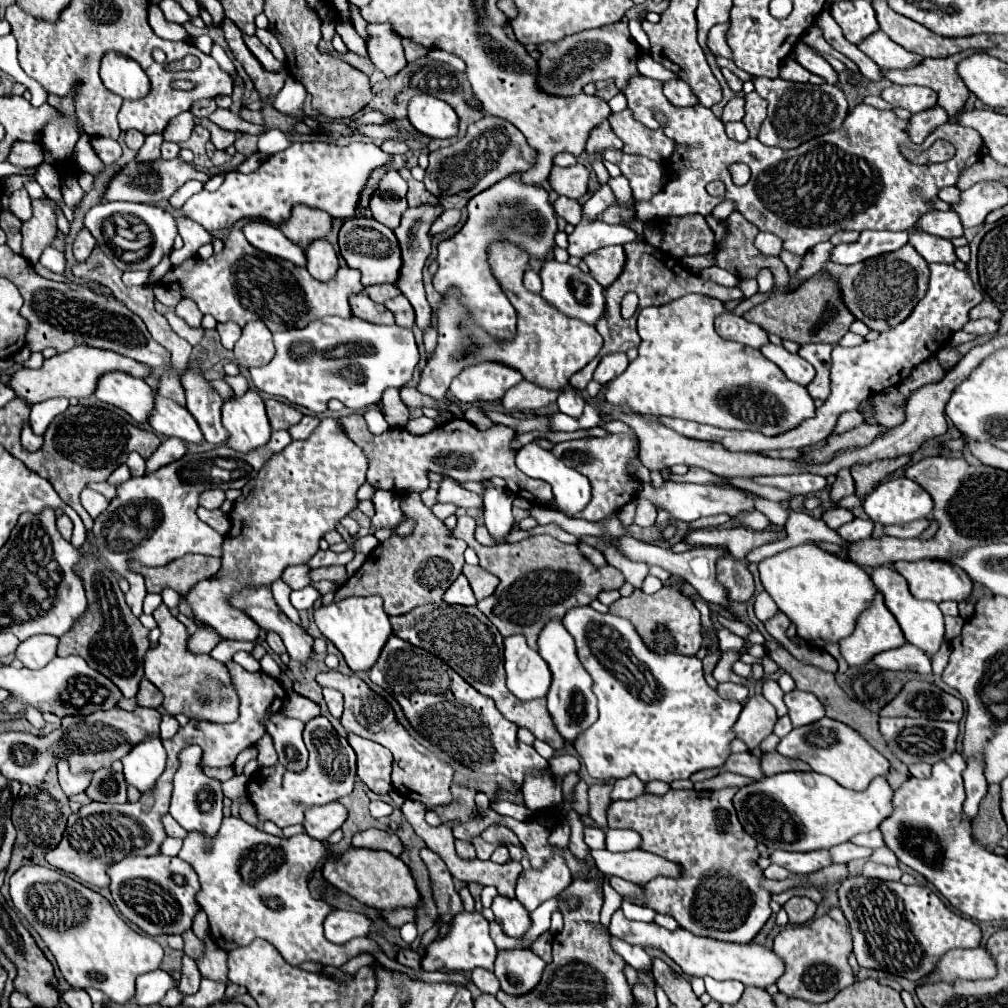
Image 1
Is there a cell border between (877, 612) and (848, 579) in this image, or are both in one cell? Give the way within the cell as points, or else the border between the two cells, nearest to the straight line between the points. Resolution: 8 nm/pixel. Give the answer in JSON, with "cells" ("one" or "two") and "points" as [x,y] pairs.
{"cells":"two","points":[[839,643],[843,638],[853,633],[857,616],[865,608],[869,607],[878,591]]}

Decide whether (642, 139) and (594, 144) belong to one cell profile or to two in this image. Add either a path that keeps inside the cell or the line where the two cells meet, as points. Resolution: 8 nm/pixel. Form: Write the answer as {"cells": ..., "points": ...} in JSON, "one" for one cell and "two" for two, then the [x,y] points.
{"cells":"two","points":[[608,119],[611,128],[613,129],[613,132],[615,132],[615,134],[623,141],[623,149]]}

